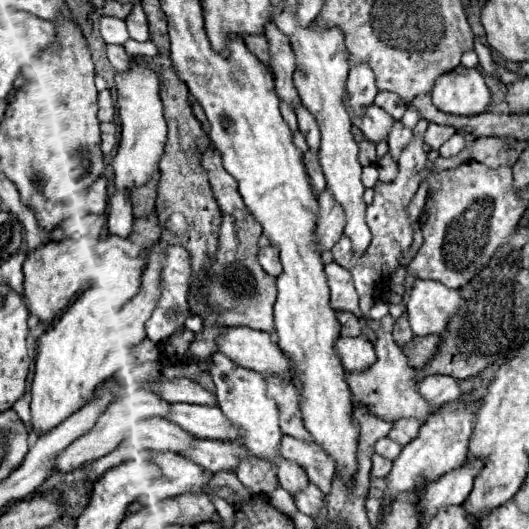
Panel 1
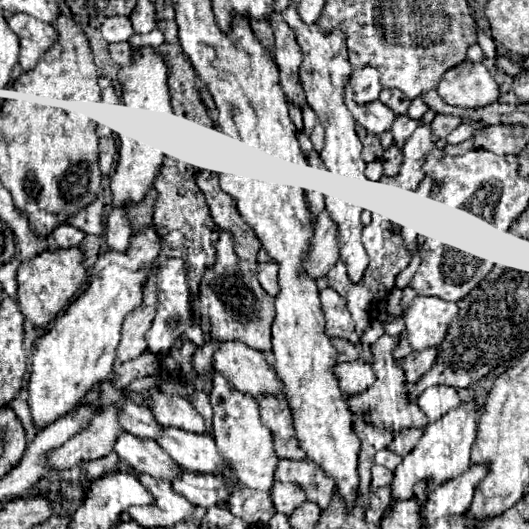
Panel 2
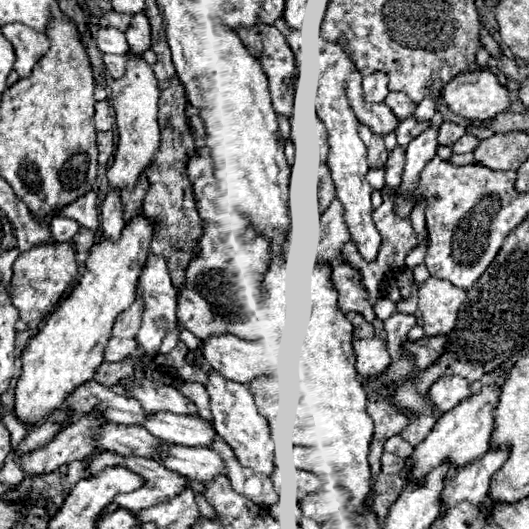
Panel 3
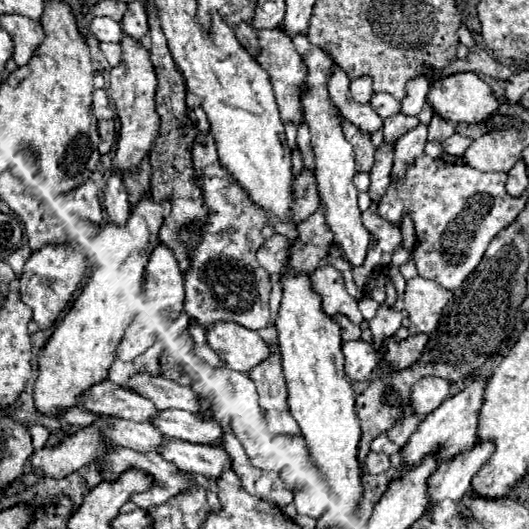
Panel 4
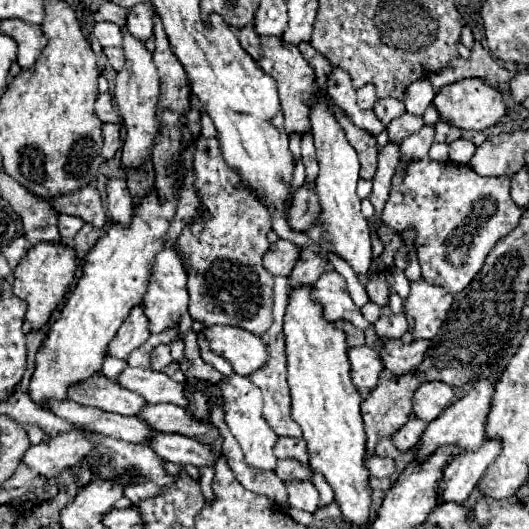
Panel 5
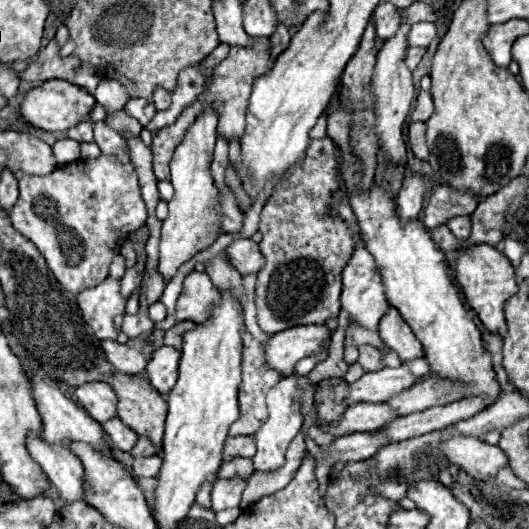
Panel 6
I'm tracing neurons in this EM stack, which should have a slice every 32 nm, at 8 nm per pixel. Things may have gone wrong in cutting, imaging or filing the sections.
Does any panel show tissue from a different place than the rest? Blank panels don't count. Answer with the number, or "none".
none

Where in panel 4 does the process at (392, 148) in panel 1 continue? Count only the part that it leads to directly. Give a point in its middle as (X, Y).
(394, 128)

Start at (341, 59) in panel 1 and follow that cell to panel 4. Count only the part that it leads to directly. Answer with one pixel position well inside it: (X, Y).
(335, 160)

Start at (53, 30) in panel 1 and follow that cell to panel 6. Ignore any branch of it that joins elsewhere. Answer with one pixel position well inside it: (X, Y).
(498, 42)

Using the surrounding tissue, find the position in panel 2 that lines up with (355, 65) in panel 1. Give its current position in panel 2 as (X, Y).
(359, 64)

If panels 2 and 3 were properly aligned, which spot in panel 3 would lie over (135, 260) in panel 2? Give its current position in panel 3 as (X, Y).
(127, 257)

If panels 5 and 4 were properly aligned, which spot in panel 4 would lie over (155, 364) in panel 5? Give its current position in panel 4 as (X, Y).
(160, 369)

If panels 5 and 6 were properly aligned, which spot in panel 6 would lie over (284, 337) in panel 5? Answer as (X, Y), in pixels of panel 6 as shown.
(244, 337)

